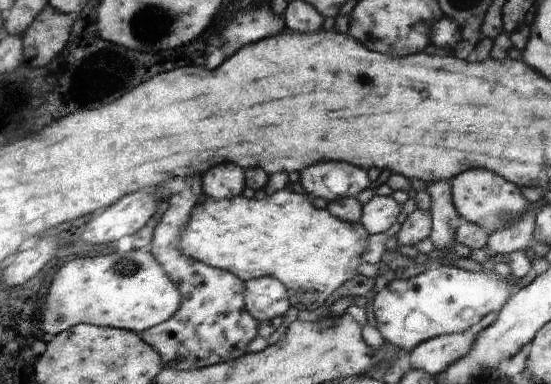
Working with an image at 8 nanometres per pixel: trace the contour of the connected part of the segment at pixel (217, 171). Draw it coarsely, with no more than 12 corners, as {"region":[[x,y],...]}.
{"region":[[219,164],[203,176],[203,190],[213,200],[243,196],[247,172]]}

